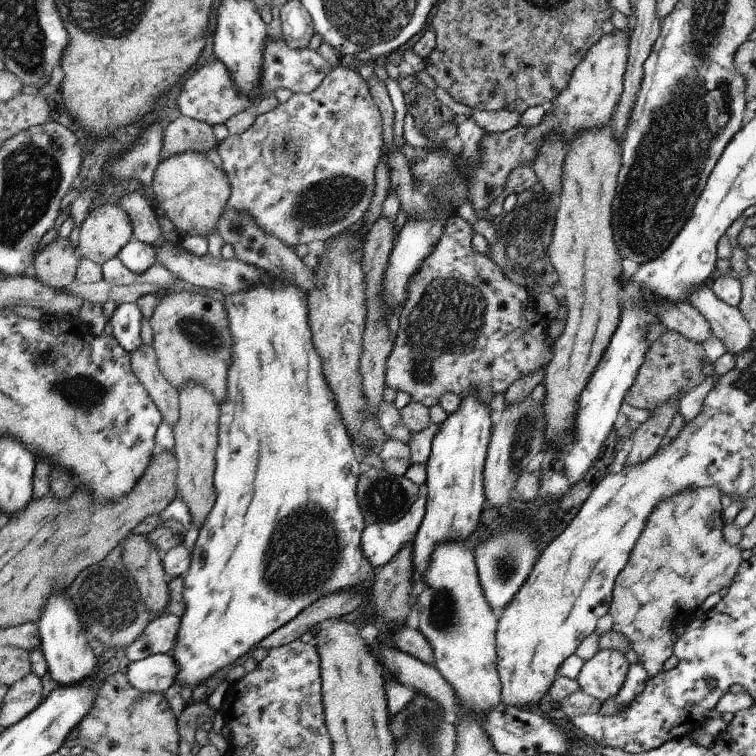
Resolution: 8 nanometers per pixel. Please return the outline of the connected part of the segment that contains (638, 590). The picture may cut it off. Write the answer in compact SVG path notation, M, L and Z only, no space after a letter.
M703 487L684 490L672 499L661 501L649 517L629 562L616 578L609 611L614 621L613 630L626 638L649 677L657 676L666 660L674 655L675 627L689 621L709 596L730 587L743 562L739 546L730 546L724 540L721 500L717 487Z

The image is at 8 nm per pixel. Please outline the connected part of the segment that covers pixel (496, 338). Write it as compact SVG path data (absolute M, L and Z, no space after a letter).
M452 214L432 255L407 285L407 300L400 312L398 337L387 361L385 384L396 393L408 393L426 408L439 404L439 399L448 392L464 397L476 391L480 400L489 402L517 379L546 367L553 358L554 343L547 344L546 334L551 320L534 308L530 311L530 292L511 282L496 262L472 248L474 233L466 220Z

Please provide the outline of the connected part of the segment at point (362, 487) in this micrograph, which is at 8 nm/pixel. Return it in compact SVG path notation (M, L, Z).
M372 467L368 472L361 474L357 483L358 503L365 525L399 522L410 511L422 492L423 489L420 486L405 478L404 475L395 476L384 468Z

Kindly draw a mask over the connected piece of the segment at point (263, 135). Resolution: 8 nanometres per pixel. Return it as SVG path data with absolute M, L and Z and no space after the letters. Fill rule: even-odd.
M340 64L333 68L320 86L313 92L309 94L293 93L288 102L280 104L271 112L258 115L254 124L246 132L240 135L229 135L216 146L222 159L223 172L226 174L231 185L230 208L238 213L247 213L249 216L252 216L256 224L266 233L276 236L281 242L292 248L302 244L308 245L310 242L326 242L332 236L342 233L353 223L360 221L360 219L366 216L374 196L376 167L384 152L385 141L383 133L383 115L375 104L362 76L353 68L345 68Z

